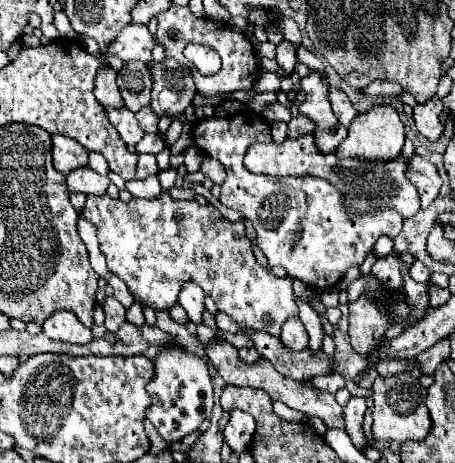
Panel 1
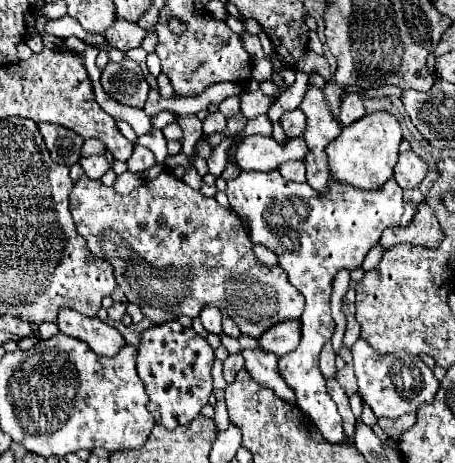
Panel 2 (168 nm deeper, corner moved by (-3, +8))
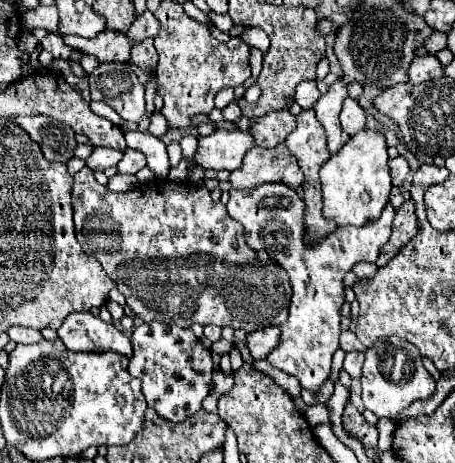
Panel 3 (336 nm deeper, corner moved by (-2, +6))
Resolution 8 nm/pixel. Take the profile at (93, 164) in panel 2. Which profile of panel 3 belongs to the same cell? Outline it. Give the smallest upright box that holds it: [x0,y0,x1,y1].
[86,148,122,172]

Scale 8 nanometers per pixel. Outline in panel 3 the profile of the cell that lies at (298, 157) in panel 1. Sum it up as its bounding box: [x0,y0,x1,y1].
[192,130,254,170]

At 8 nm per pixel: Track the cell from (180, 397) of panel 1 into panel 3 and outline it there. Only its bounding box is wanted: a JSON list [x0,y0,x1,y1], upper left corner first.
[130,322,214,422]

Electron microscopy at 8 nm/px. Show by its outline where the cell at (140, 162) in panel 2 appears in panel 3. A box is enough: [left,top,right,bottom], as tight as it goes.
[118,148,146,174]

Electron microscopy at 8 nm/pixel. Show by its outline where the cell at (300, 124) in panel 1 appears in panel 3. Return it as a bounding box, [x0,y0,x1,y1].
[250,110,296,148]

